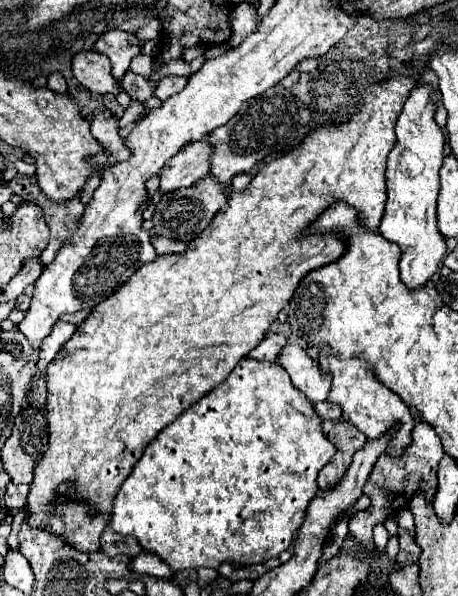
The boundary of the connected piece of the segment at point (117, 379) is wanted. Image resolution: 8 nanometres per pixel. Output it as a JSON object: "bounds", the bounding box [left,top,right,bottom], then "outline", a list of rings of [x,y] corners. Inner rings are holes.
{"bounds":[28,62,426,552],"outline":[[[406,62],[402,68],[392,68],[388,80],[384,80],[382,84],[374,84],[370,88],[364,90],[364,94],[360,96],[360,104],[356,104],[354,114],[348,122],[342,124],[326,124],[326,126],[316,126],[312,128],[306,138],[302,140],[300,146],[296,146],[292,152],[272,160],[272,162],[264,162],[258,166],[256,176],[252,178],[252,182],[242,190],[242,192],[230,192],[228,194],[228,204],[222,206],[222,210],[216,214],[216,218],[212,218],[212,224],[208,224],[206,230],[202,230],[200,236],[196,236],[188,250],[182,254],[164,254],[158,256],[156,260],[144,264],[144,268],[140,268],[136,274],[132,274],[132,278],[120,286],[120,290],[116,294],[112,294],[112,298],[106,298],[102,304],[98,304],[92,314],[86,318],[86,322],[82,324],[82,328],[68,340],[68,344],[64,346],[62,354],[48,364],[46,370],[46,384],[48,384],[48,398],[46,398],[46,418],[48,418],[48,450],[44,452],[42,460],[36,464],[36,476],[34,482],[30,486],[30,494],[28,494],[28,512],[30,512],[30,524],[32,528],[44,528],[52,534],[58,534],[62,538],[66,538],[68,544],[72,544],[78,550],[86,550],[86,552],[96,552],[100,550],[100,536],[108,524],[108,514],[112,512],[112,502],[114,502],[114,494],[118,494],[120,484],[124,482],[124,478],[128,478],[128,474],[132,472],[134,464],[140,460],[144,448],[158,436],[158,432],[162,428],[166,428],[176,416],[180,416],[184,410],[188,410],[188,406],[192,406],[194,402],[198,402],[204,394],[208,394],[210,390],[214,390],[220,382],[224,382],[230,374],[230,370],[234,370],[234,366],[252,350],[256,348],[268,326],[276,320],[278,312],[292,300],[292,294],[296,292],[300,280],[304,278],[304,274],[308,274],[310,270],[322,268],[330,262],[336,262],[340,258],[340,254],[344,254],[346,250],[346,240],[340,238],[338,232],[312,232],[310,226],[312,222],[332,204],[336,202],[346,202],[348,206],[358,210],[360,222],[376,232],[380,218],[384,214],[384,204],[386,204],[386,158],[388,152],[394,148],[396,144],[396,134],[394,134],[394,124],[402,112],[402,104],[408,100],[412,88],[416,86],[420,74],[426,70],[424,64],[414,62]],[[68,482],[76,488],[78,496],[82,498],[82,502],[66,502],[64,498],[56,498],[56,488]],[[90,508],[96,508],[98,514],[90,514]]]}

